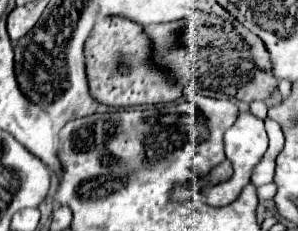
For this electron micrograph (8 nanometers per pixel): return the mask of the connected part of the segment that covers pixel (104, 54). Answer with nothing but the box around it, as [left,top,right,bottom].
[84,17,146,105]

